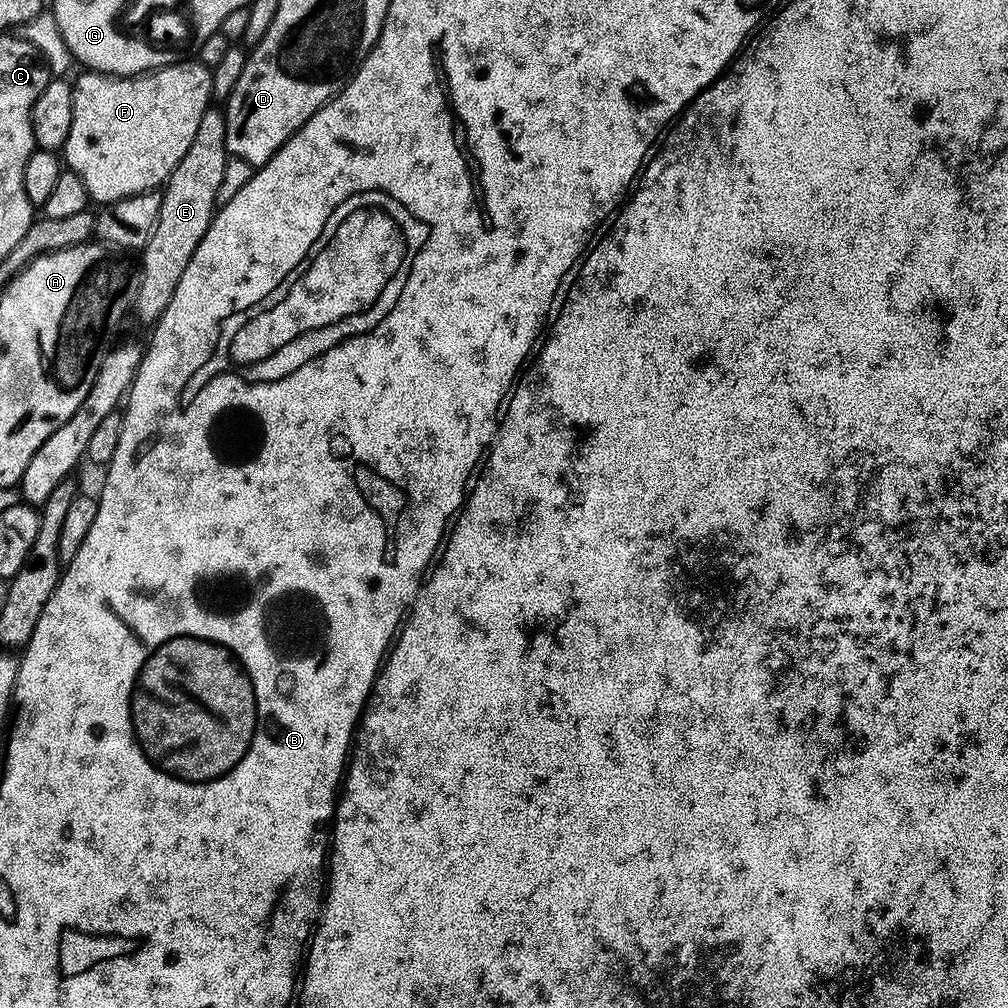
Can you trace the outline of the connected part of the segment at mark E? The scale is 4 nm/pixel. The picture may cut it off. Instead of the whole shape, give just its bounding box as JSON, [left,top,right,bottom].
[134,106,229,322]

